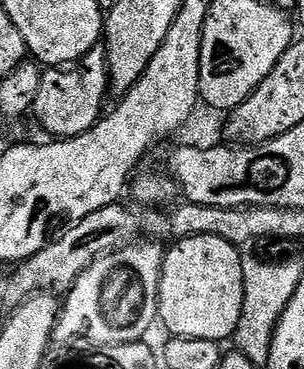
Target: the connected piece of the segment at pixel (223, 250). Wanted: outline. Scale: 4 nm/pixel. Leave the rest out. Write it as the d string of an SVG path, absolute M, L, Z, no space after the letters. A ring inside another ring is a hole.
M191 236L185 240L175 241L164 253L164 265L160 271L160 298L158 301L158 320L162 325L165 324L169 328L172 336L185 336L186 338L206 338L207 340L215 340L224 342L224 339L235 337L236 327L238 326L238 318L242 314L242 302L244 301L244 275L242 274L242 252L239 247L230 242L226 242L222 238L214 238L213 236Z

